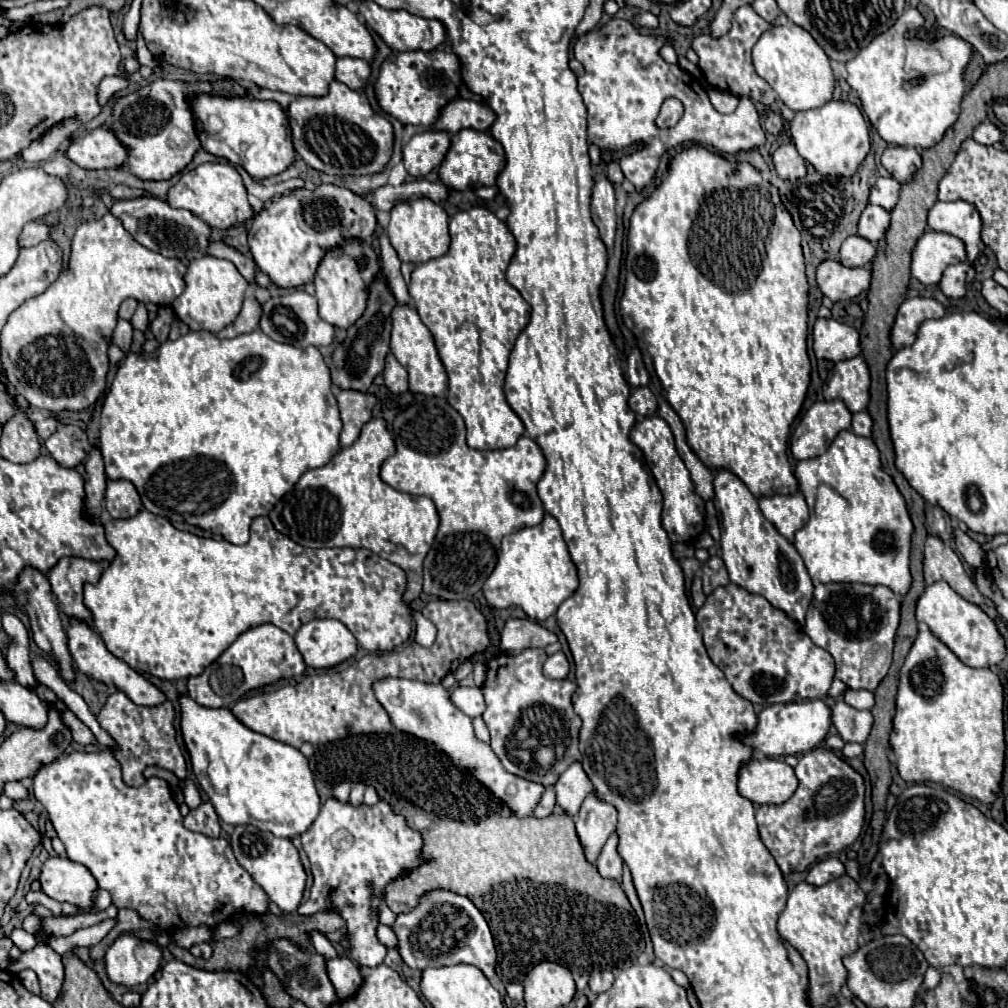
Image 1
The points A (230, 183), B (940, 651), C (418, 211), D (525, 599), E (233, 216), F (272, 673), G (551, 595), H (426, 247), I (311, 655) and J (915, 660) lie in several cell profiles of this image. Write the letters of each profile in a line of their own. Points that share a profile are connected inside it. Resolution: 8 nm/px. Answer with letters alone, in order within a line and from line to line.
A E
B J
C H
D G
F
I

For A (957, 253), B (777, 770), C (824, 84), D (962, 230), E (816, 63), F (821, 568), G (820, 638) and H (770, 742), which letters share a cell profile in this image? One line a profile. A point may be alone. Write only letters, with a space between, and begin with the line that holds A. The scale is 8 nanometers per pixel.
A
B
C E
D
F
G
H

